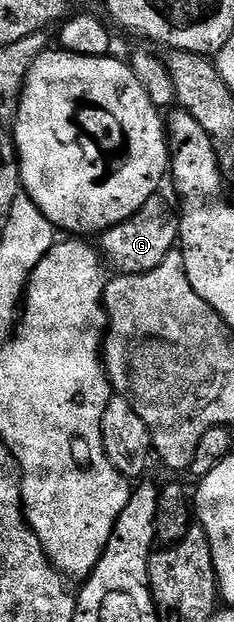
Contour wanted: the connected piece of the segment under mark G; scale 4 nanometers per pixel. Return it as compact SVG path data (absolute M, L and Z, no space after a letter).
M160 195L151 197L131 218L100 233L100 251L112 267L113 264L117 267L118 273L126 276L138 276L155 270L155 266L159 266L163 262L163 258L167 258L167 254L178 247L181 221L178 213L174 209L172 212L168 202L161 199Z

